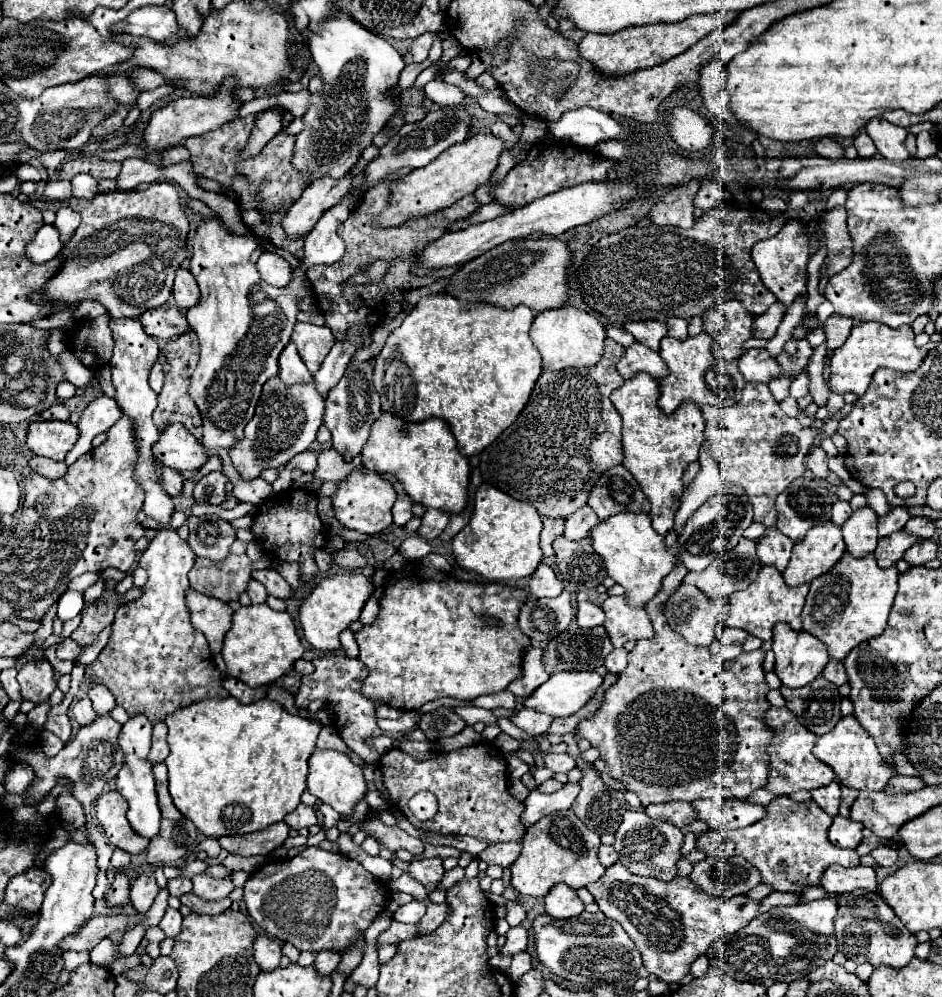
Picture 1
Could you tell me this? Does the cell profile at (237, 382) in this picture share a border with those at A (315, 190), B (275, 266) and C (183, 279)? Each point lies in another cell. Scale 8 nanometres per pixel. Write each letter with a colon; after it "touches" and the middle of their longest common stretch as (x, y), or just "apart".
A: touches (321, 216)
B: touches (272, 284)
C: touches (197, 286)

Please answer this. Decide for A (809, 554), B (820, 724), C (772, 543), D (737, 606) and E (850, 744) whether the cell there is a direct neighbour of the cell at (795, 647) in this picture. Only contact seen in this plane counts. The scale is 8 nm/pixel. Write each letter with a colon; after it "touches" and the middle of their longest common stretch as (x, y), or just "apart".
A: apart
B: touches (802, 686)
C: apart
D: touches (785, 624)
E: apart

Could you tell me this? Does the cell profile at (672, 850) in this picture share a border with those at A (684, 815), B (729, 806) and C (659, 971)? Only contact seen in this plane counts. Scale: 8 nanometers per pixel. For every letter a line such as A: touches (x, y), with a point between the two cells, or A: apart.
A: touches (661, 819)
B: apart
C: touches (643, 875)

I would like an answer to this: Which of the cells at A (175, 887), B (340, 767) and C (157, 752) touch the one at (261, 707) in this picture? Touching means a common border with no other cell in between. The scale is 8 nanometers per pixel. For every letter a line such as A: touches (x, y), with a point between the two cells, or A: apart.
A: apart
B: touches (308, 768)
C: touches (167, 740)

